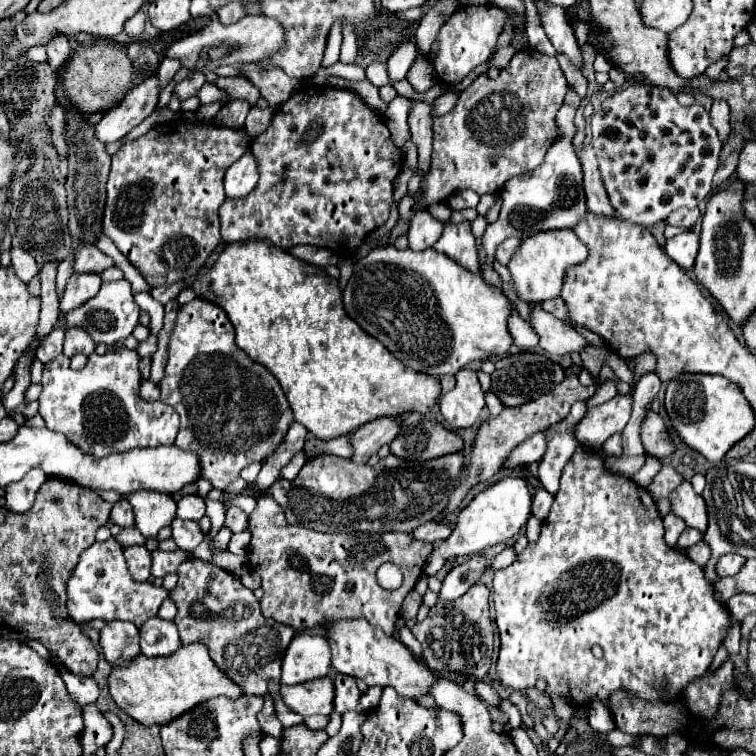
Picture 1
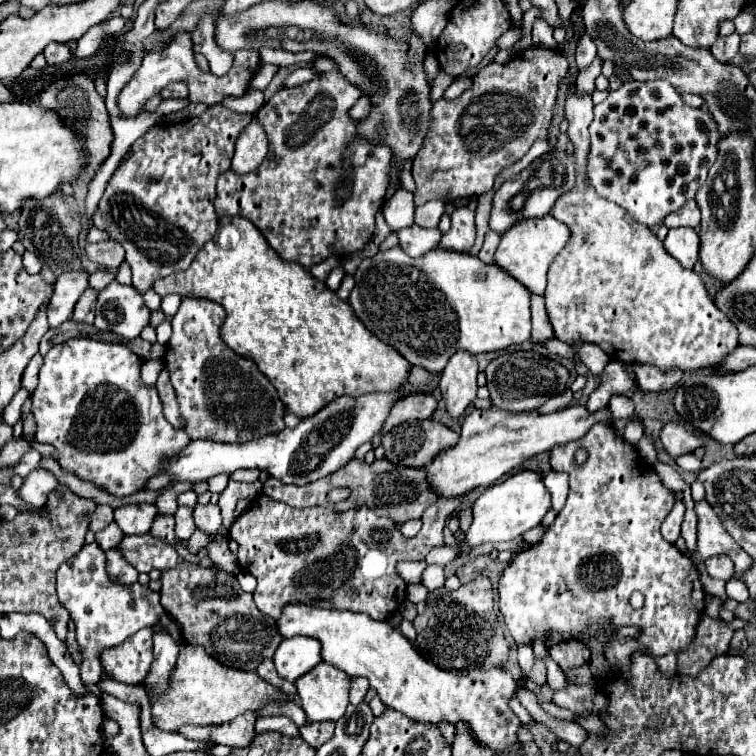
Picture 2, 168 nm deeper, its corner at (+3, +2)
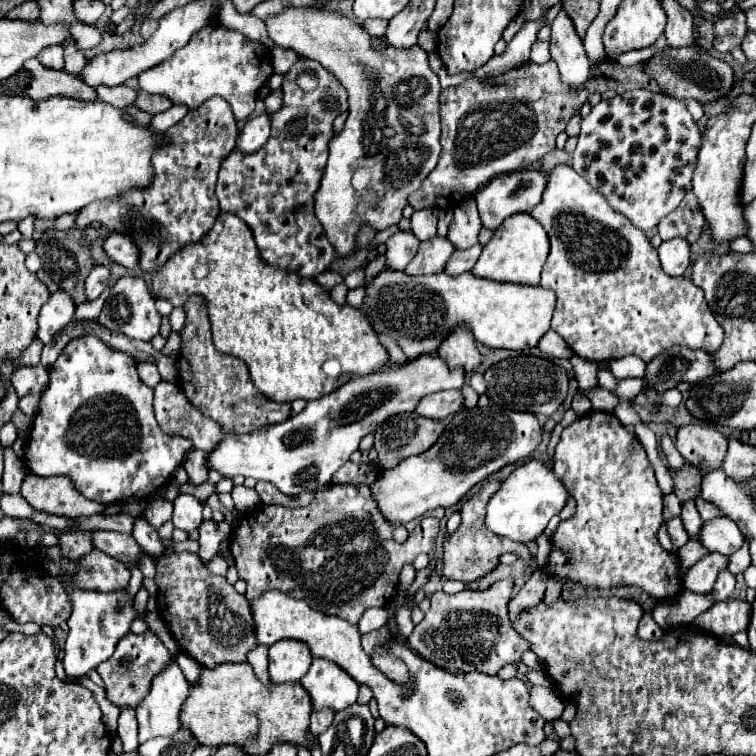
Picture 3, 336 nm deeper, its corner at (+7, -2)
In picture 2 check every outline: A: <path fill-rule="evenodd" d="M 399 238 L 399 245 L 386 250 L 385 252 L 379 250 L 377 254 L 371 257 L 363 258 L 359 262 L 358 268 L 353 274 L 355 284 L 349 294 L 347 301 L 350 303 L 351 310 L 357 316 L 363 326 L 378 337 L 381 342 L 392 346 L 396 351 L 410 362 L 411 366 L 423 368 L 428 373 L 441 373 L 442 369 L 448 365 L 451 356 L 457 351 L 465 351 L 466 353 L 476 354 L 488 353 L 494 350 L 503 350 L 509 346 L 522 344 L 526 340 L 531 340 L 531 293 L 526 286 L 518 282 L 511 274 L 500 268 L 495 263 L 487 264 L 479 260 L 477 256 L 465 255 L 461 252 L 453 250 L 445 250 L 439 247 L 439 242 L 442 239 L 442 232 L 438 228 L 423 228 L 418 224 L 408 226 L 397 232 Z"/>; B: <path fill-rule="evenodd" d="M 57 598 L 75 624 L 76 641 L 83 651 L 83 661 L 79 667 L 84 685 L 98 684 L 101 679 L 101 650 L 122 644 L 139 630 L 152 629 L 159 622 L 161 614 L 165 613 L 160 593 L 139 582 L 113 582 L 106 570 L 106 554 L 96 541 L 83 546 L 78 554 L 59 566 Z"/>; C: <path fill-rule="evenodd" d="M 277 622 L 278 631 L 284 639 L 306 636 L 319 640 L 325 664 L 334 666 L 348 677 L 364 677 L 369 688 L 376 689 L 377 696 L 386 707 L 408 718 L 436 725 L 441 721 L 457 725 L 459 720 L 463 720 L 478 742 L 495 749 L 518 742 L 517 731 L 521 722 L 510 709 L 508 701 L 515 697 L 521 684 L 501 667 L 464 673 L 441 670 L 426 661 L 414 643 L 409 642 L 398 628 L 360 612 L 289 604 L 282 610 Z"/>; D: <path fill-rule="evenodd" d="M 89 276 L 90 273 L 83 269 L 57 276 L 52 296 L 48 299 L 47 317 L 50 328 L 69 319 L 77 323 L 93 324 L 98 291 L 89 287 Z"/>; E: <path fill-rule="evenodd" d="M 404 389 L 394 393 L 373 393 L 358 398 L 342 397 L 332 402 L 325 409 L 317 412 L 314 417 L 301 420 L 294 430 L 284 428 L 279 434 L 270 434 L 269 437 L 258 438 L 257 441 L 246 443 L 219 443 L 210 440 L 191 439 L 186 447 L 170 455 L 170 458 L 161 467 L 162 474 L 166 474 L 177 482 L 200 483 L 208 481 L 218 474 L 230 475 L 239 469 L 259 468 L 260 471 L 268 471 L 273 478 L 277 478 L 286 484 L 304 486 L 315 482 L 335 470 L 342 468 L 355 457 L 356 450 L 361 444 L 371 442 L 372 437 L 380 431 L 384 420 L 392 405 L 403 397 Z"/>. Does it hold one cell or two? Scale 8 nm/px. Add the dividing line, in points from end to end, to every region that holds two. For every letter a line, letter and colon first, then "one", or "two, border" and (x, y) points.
A: two, border (399, 244), (412, 257), (417, 257), (429, 249), (438, 247)
B: one
C: one
D: two, border (89, 287), (75, 302), (70, 314), (71, 318)
E: one

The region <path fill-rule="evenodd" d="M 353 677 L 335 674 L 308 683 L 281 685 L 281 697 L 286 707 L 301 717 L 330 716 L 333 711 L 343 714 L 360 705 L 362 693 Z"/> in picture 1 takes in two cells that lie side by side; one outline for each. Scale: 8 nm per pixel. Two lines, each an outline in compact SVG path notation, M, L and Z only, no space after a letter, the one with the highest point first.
M334 675L308 680L308 683L281 685L281 697L286 707L301 717L311 715L330 716L334 711Z
M341 674L334 675L334 711L343 714L346 710L360 705L362 693L357 687L357 682L353 677Z

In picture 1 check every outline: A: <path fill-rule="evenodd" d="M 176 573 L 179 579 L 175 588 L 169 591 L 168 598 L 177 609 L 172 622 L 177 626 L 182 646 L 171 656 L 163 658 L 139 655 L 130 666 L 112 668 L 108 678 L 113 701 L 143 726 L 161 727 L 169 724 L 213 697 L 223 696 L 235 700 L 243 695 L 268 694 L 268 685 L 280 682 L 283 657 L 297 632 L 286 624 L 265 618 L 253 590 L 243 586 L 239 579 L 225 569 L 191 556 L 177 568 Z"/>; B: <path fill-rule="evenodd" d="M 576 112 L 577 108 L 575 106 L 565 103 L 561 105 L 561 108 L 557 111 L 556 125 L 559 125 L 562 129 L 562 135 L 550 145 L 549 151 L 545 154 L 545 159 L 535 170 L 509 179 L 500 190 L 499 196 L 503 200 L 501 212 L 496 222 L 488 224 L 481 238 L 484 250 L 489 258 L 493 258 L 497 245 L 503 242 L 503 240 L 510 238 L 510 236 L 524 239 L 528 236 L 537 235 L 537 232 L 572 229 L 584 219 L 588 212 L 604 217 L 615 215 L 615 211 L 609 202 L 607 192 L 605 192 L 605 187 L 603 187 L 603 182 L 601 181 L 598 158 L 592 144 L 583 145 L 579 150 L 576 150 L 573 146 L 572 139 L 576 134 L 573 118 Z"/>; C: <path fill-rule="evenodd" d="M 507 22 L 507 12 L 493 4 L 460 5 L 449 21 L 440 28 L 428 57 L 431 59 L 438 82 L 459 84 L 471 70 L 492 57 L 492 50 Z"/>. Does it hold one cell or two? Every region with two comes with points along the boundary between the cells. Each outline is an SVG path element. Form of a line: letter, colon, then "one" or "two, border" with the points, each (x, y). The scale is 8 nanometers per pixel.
A: two, border (182, 645), (192, 642), (202, 643), (206, 647), (212, 661), (241, 687), (244, 694)
B: two, border (578, 150), (577, 158), (581, 166), (581, 182), (588, 211)
C: one

